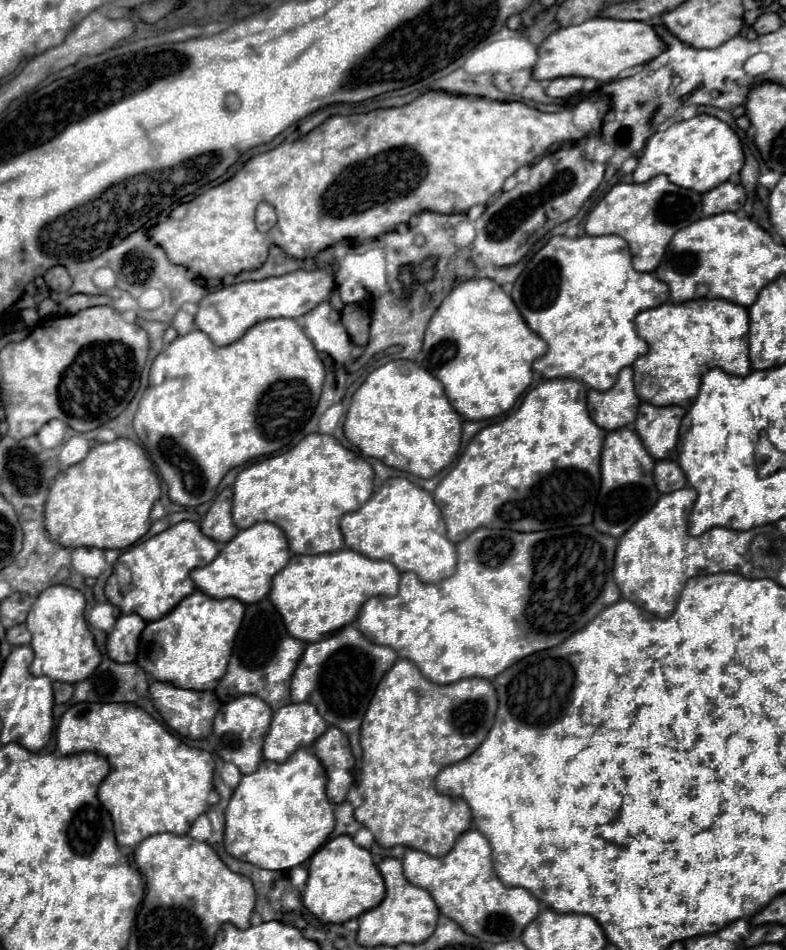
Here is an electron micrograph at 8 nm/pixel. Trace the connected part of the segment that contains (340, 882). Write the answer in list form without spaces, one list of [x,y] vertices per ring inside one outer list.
[[[351,836],[331,838],[309,860],[309,880],[303,892],[305,908],[321,922],[343,924],[375,908],[385,898],[385,882],[369,850],[357,846]]]

